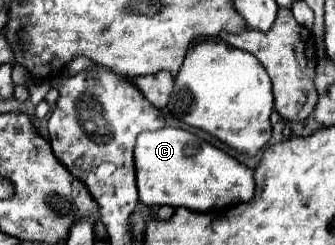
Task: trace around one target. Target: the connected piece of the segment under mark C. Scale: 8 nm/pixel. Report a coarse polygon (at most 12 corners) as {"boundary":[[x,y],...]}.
{"boundary":[[186,129],[138,135],[144,205],[220,211],[252,169]]}

